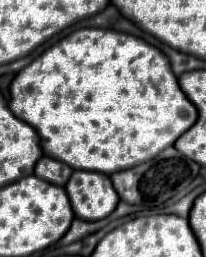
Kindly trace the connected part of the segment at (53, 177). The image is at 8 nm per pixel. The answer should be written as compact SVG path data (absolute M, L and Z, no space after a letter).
M42 157L42 159L36 163L36 175L38 175L40 179L46 179L46 181L50 181L50 183L54 183L54 185L60 185L60 187L66 185L66 181L70 179L72 171L74 171L72 167L64 165L62 161L56 161L56 159L52 159L52 157Z

